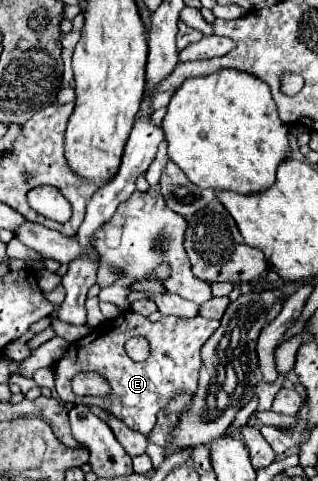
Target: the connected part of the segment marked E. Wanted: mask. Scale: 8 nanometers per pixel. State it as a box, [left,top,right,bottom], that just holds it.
[54,311,220,433]

